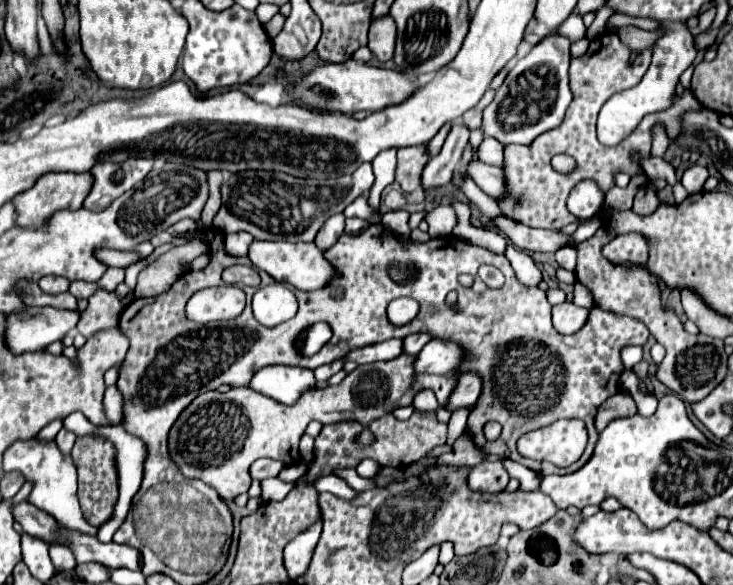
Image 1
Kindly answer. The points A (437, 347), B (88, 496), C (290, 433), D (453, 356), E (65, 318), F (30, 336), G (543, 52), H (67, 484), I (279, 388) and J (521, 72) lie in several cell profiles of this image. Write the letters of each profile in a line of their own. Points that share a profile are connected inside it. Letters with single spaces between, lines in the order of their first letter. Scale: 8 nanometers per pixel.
A D
B
C
E F
G J
H
I

